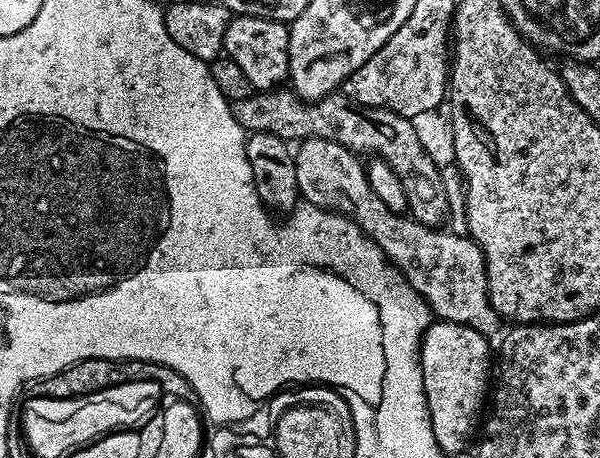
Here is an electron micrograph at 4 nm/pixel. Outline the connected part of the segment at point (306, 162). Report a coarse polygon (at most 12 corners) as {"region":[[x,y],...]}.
{"region":[[294,151],[310,205],[357,223],[436,319],[494,335],[484,254],[389,212],[355,151]]}

